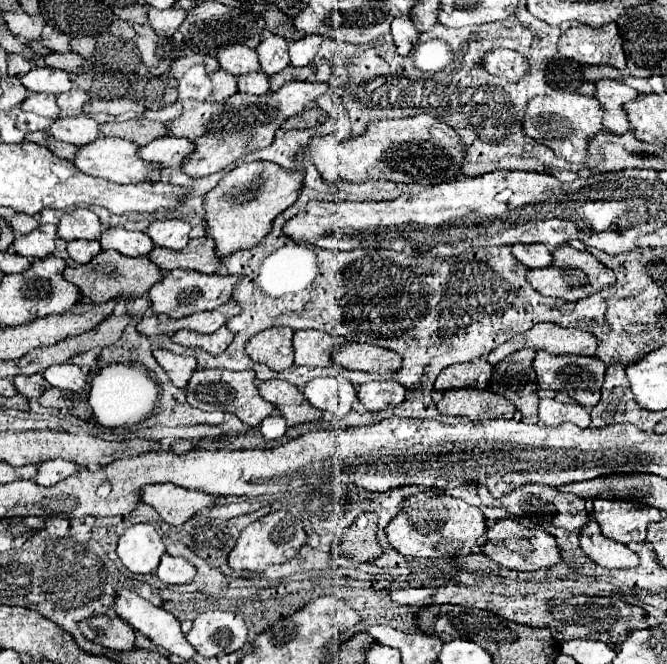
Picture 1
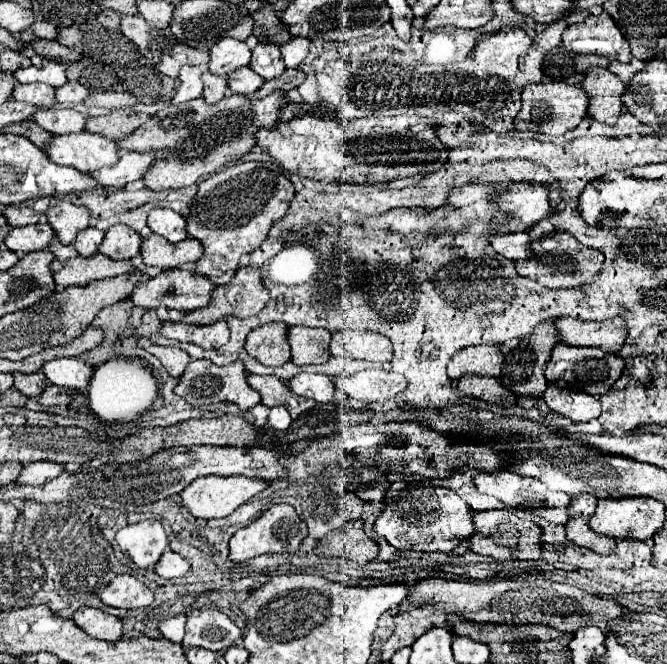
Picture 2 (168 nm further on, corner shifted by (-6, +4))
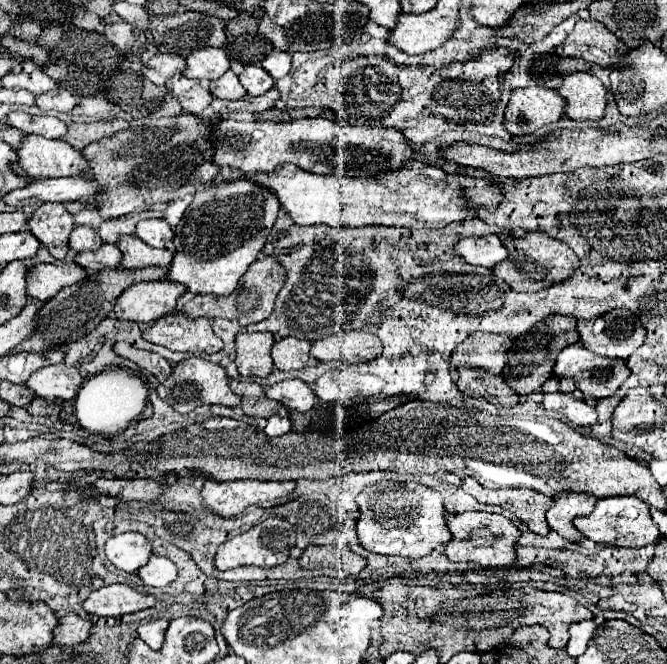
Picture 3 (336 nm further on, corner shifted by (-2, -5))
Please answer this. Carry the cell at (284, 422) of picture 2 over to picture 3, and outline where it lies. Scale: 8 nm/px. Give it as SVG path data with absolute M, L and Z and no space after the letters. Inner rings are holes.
M280 416L268 418L268 424L266 424L266 428L264 428L264 432L266 432L270 438L274 438L274 436L284 436L284 434L288 434L290 430L292 430L290 420L288 420L288 418L280 418Z

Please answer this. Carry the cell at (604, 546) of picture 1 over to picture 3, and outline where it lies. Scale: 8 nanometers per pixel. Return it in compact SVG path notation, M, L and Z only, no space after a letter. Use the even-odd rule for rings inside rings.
M560 490L552 496L552 506L546 512L546 520L552 530L568 540L578 540L580 532L572 526L576 514L590 514L592 506L596 504L594 494L582 494L572 490Z

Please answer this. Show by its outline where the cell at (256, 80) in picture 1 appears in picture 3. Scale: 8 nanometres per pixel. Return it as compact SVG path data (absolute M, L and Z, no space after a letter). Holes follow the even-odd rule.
M228 70L218 80L212 80L208 84L208 90L214 98L222 98L222 100L240 100L246 96L244 86L238 82L238 76L232 70Z

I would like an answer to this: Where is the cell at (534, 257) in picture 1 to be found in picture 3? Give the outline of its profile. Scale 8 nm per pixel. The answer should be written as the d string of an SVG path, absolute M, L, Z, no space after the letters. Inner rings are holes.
M472 236L462 238L454 244L454 252L468 264L492 268L496 262L502 262L508 256L508 250L504 250L498 236Z

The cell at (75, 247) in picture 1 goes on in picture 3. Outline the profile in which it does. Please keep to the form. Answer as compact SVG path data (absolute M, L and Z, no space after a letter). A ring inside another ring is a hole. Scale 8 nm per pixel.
M76 226L70 234L70 248L74 252L84 252L84 250L98 250L102 246L102 240L98 232L90 226Z

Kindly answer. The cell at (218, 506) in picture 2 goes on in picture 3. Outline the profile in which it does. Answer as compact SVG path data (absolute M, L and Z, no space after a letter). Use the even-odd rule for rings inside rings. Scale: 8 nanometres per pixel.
M206 480L202 484L202 498L220 516L238 516L248 506L262 504L266 500L288 496L296 488L296 482L278 482L278 480L228 480L216 482Z

